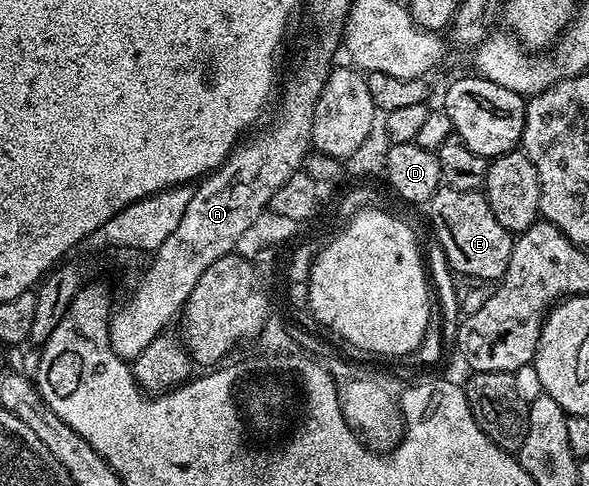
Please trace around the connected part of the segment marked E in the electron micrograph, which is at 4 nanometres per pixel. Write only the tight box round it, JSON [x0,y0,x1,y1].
[429,185,513,281]

